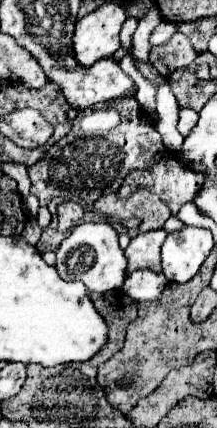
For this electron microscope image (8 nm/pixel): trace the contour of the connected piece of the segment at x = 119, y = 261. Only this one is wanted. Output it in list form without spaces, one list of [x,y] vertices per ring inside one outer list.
[[[81,223],[57,249],[55,269],[65,281],[83,281],[89,291],[109,293],[121,289],[127,277],[127,257],[119,247],[119,235],[109,223]]]

